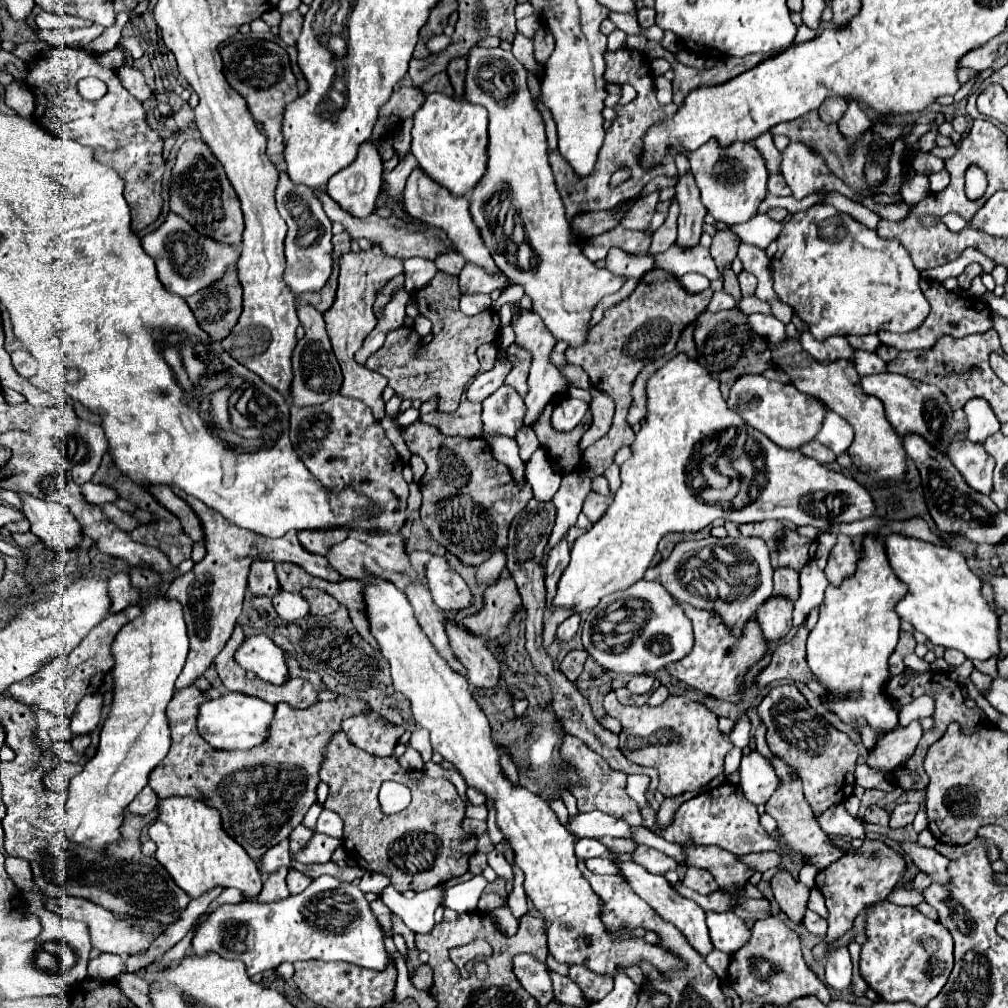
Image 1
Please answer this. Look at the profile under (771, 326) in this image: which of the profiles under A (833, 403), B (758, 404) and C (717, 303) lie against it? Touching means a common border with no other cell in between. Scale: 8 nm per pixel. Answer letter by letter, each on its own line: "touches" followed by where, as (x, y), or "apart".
A: touches (778, 342)
B: apart
C: apart

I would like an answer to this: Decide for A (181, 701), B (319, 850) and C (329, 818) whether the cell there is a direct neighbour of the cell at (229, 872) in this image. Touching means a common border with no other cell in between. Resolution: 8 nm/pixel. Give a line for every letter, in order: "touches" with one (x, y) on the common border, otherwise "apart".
A: touches (220, 820)
B: apart
C: apart

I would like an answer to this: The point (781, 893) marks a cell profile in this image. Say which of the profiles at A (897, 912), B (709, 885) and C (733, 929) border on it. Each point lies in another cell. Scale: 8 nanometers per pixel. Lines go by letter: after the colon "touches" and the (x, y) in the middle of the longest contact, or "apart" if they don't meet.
A: apart
B: apart
C: apart

